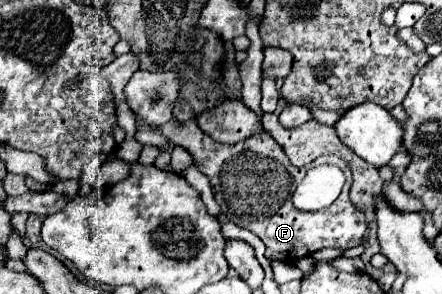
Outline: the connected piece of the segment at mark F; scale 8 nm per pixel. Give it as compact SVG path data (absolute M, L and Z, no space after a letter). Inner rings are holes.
M194 119L186 121L182 127L178 127L174 121L168 121L168 125L164 125L160 131L176 145L182 145L194 157L194 165L210 179L220 211L238 227L244 227L258 235L266 245L266 257L270 261L292 263L294 259L308 257L324 247L350 249L362 245L368 227L364 213L360 213L348 199L352 173L340 157L322 155L306 166L294 167L288 157L284 157L280 145L276 145L276 141L272 141L266 131L260 131L258 135L252 135L234 145L226 145L216 143L208 135L204 135ZM322 163L338 165L346 175L340 197L328 209L316 213L296 213L296 207L292 205L292 189L296 189L304 173Z

